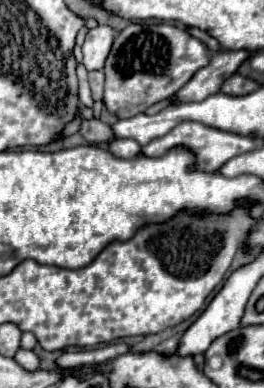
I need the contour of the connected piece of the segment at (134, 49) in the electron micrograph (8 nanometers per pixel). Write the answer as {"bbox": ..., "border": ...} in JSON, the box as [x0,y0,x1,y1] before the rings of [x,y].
{"bbox":[104,24,210,118],"border":[[[128,24],[116,34],[104,66],[104,104],[118,118],[132,118],[152,104],[174,96],[190,78],[210,62],[206,46],[184,28],[170,24]]]}

